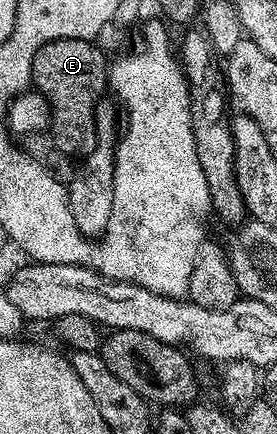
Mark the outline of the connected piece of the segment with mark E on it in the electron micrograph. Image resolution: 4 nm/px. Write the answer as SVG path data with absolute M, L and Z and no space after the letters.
M88 39L52 41L37 51L32 61L33 86L50 106L48 131L54 134L53 146L71 157L84 157L98 144L96 109L102 90L108 87L108 58L98 45Z

